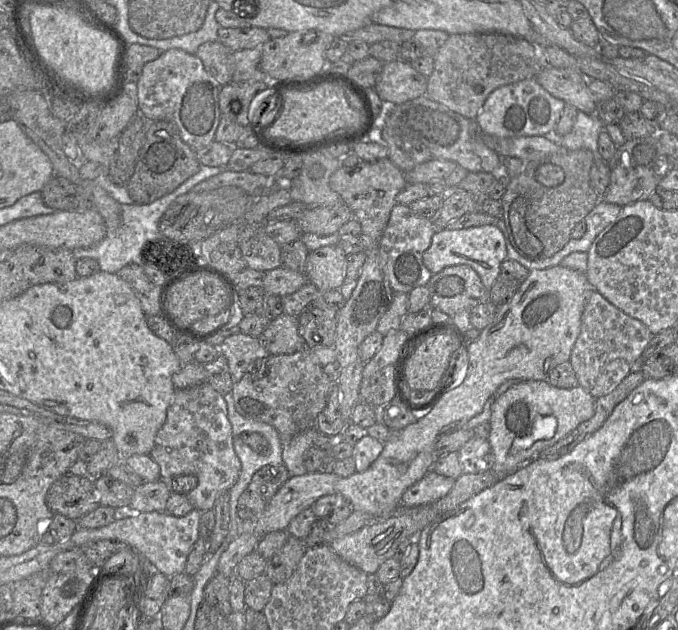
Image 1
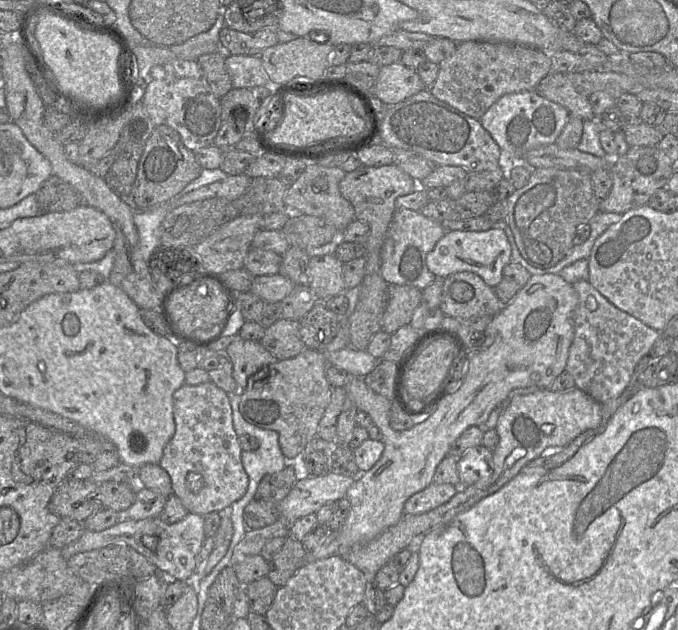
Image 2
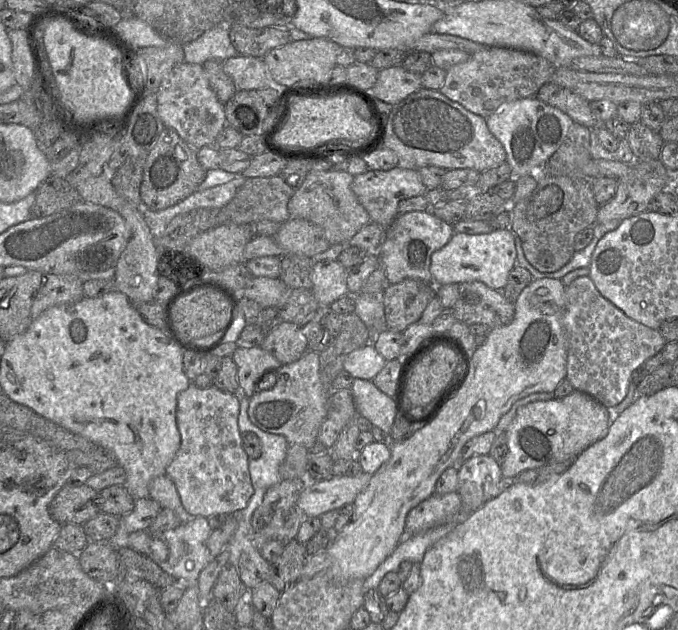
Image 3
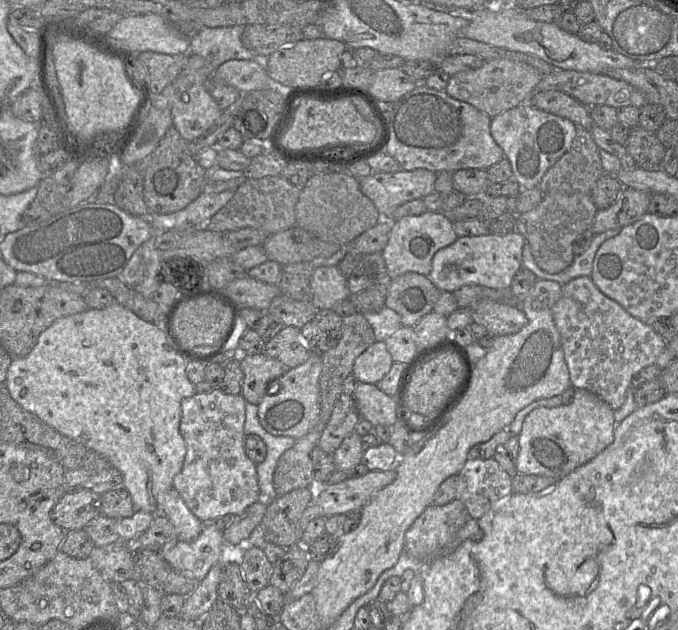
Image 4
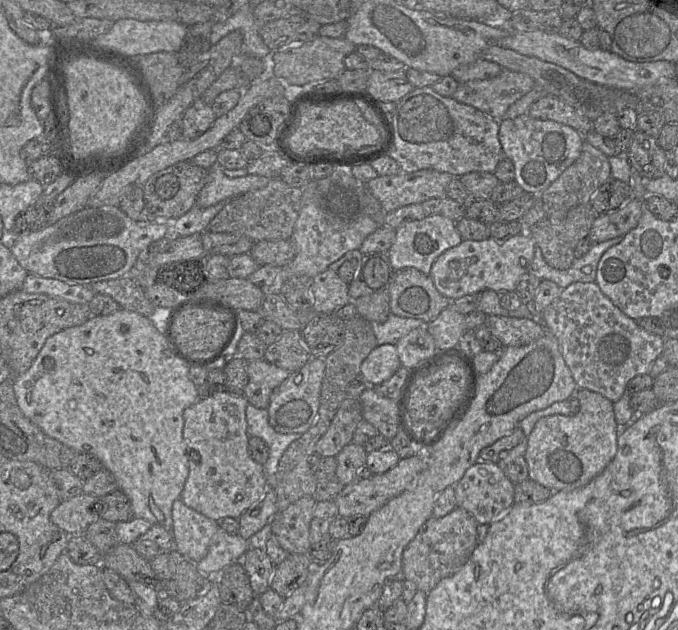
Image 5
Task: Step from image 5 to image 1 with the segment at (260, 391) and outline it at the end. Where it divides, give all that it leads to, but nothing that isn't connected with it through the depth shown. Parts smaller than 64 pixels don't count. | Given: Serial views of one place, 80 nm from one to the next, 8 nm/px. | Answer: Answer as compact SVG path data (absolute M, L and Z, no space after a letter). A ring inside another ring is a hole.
M241 332L225 338L218 348L221 355L227 359L234 382L242 379L249 366L256 360L265 359L271 355L259 338Z

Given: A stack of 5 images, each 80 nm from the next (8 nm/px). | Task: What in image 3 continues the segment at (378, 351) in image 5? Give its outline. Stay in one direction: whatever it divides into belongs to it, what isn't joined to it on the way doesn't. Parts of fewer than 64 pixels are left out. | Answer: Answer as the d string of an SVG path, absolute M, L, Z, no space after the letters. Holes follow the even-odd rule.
M372 343L349 353L343 362L344 371L353 378L372 381L383 369L386 359L375 349Z

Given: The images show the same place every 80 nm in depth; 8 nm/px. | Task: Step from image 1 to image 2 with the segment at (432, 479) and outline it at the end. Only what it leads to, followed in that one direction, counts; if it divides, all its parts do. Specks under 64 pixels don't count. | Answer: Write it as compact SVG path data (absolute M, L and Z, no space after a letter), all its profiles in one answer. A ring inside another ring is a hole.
M432 482L425 489L413 494L404 504L404 514L417 515L428 512L449 501L458 491L452 484Z

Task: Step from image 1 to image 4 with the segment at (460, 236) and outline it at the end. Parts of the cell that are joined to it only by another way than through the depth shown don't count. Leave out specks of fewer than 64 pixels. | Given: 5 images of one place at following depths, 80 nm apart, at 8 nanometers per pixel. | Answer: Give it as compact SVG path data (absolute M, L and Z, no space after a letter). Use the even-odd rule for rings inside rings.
M518 232L458 237L454 243L435 253L429 278L439 291L446 292L454 292L465 285L508 289L515 274L523 267L525 242L524 236Z

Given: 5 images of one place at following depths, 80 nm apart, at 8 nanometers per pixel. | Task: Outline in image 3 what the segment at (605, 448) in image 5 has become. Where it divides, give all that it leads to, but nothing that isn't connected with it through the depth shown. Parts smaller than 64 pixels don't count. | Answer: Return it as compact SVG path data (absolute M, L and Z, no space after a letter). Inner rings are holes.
M574 389L563 398L539 400L521 406L505 430L507 453L500 464L503 480L512 482L524 470L575 459L588 447L605 438L611 411L589 394Z

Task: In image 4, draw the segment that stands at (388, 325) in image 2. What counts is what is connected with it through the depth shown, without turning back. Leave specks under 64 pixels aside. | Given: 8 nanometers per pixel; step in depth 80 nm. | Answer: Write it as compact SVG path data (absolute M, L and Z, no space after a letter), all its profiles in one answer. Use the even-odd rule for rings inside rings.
M407 272L390 281L385 306L400 316L402 326L414 327L422 317L433 311L439 293L429 276Z

